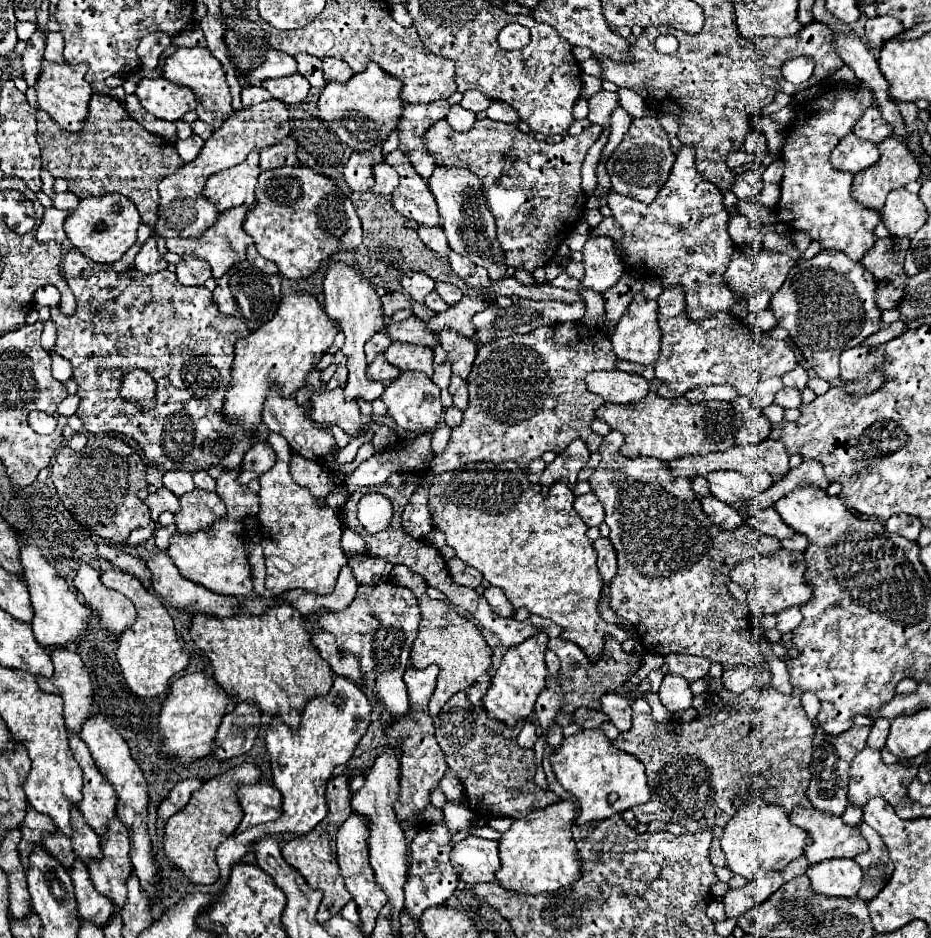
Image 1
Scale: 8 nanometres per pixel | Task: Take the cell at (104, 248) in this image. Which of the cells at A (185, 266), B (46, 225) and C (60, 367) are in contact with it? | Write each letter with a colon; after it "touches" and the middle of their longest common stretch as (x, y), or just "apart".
A: apart
B: touches (64, 224)
C: apart

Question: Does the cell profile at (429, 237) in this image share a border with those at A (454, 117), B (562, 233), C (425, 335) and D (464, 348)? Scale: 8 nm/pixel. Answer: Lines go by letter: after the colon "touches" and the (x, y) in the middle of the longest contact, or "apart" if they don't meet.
A: apart
B: apart
C: apart
D: apart

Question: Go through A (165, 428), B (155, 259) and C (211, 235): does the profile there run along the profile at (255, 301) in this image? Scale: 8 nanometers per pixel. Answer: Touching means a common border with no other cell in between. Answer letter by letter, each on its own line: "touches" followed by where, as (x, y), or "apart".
A: touches (227, 314)
B: apart
C: touches (230, 267)

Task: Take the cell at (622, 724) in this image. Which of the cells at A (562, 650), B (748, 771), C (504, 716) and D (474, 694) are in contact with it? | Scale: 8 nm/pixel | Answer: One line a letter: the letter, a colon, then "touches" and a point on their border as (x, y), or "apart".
A: touches (603, 695)
B: touches (631, 718)
C: apart
D: apart

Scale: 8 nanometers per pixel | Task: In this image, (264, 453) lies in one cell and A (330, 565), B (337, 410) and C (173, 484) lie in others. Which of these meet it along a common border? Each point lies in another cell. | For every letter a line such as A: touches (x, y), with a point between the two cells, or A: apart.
A: touches (275, 456)
B: apart
C: apart

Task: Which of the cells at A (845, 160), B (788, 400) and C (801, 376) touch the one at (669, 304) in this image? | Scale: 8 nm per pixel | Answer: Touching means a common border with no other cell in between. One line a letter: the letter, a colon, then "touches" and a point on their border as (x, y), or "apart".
A: apart
B: touches (777, 393)
C: touches (786, 373)

